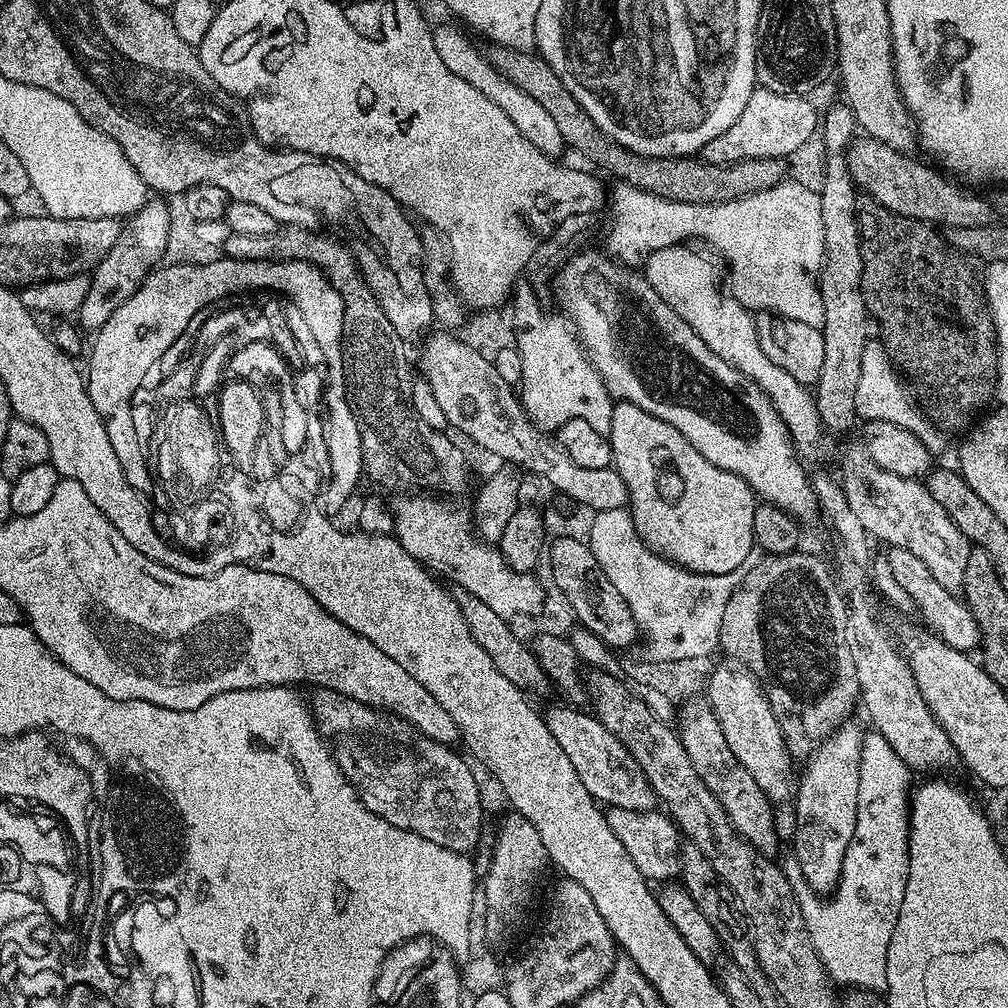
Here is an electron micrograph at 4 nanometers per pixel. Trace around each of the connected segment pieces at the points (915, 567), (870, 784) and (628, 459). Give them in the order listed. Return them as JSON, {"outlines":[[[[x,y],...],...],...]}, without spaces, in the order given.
{"outlines":[[[[889,547],[887,552],[886,563],[890,574],[894,574],[894,582],[906,590],[911,607],[920,611],[924,619],[923,627],[946,642],[946,646],[959,652],[971,653],[980,643],[980,631],[963,599],[957,593],[946,590],[946,586],[942,586],[942,582],[938,582],[938,578],[926,570],[926,562],[922,562],[922,558],[914,558],[910,550]]],[[[875,730],[863,733],[862,762],[858,782],[858,810],[854,838],[844,855],[843,876],[837,885],[832,904],[823,904],[819,895],[804,890],[799,893],[800,909],[808,927],[818,958],[824,964],[824,971],[837,985],[852,984],[856,990],[871,990],[883,993],[888,986],[886,962],[890,950],[890,938],[898,922],[902,898],[906,894],[908,881],[908,839],[910,833],[910,788],[908,792],[908,765],[894,754],[890,742]]],[[[625,400],[612,405],[610,439],[612,464],[622,482],[626,482],[627,507],[632,521],[640,539],[653,552],[689,572],[701,574],[726,574],[746,562],[746,554],[750,554],[754,547],[752,535],[758,497],[745,480],[706,462],[706,458],[702,458],[702,454],[698,454],[698,450],[694,450],[694,446],[670,426],[670,422],[662,422],[662,418],[654,418],[654,414],[646,414],[646,410]]]]}

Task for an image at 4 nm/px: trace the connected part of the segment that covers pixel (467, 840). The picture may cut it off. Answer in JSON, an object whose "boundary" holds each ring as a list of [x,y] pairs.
{"boundary":[[[316,688],[313,693],[310,711],[316,730],[330,745],[336,765],[355,786],[364,805],[374,814],[386,818],[390,826],[410,830],[425,845],[472,854],[480,840],[480,827],[484,824],[484,804],[480,801],[480,784],[472,773],[473,765],[467,759],[464,761],[455,752],[455,747],[434,742],[401,716],[377,710],[346,694],[338,694],[333,688]]]}

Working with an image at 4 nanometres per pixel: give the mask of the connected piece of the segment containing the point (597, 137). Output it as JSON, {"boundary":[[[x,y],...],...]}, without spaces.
{"boundary":[[[489,43],[483,49],[485,60],[502,74],[502,78],[514,82],[522,94],[534,98],[547,112],[550,119],[558,126],[565,145],[580,156],[585,156],[592,164],[601,168],[599,171],[612,172],[613,181],[628,184],[639,192],[649,192],[658,198],[677,200],[687,204],[725,204],[731,200],[741,200],[747,196],[756,196],[774,186],[785,183],[786,164],[783,159],[754,158],[737,164],[705,164],[699,158],[682,156],[639,156],[637,152],[622,147],[611,140],[596,123],[578,106],[574,94],[562,86],[562,78],[532,50],[521,50],[516,46]]]}

